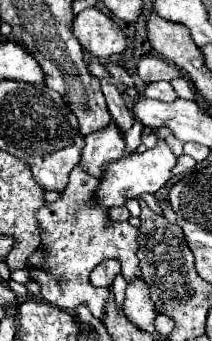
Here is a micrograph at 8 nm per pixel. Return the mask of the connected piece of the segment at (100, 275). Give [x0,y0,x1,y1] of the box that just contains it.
[91,259,121,287]

